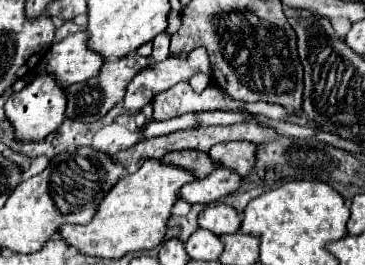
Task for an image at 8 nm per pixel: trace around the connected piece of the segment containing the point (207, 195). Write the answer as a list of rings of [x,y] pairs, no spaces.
[[[219,169],[203,179],[195,179],[187,185],[183,185],[183,191],[179,191],[183,201],[189,203],[215,203],[221,197],[227,197],[235,193],[243,183],[243,177],[239,177],[231,169]]]

